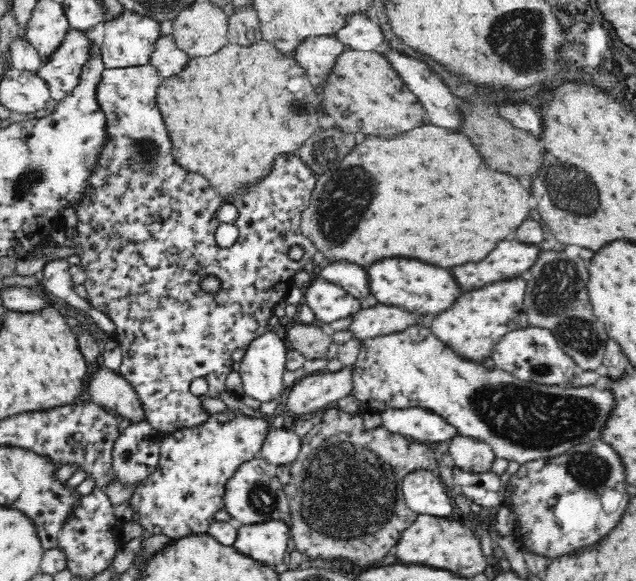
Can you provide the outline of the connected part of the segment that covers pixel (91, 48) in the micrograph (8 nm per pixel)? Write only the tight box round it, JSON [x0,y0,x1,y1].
[37,28,101,101]

